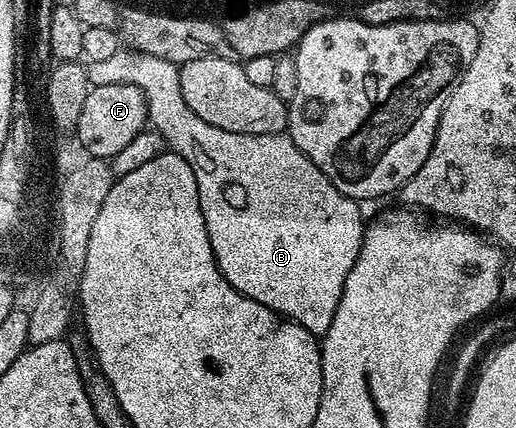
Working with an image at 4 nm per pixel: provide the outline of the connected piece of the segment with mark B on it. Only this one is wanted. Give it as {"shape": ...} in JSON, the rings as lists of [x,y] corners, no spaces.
{"shape":[[[122,48],[115,52],[107,60],[95,60],[88,63],[89,81],[93,86],[103,84],[131,84],[139,88],[145,96],[145,108],[148,121],[152,129],[156,130],[164,140],[166,147],[172,153],[177,154],[187,164],[193,166],[195,180],[199,184],[199,204],[203,208],[203,220],[207,224],[207,236],[213,249],[213,255],[217,261],[217,267],[221,269],[221,275],[228,280],[232,286],[243,296],[251,296],[251,300],[259,300],[267,308],[271,308],[276,314],[283,318],[288,318],[290,322],[298,322],[303,328],[307,328],[314,336],[324,336],[327,328],[331,328],[331,320],[335,316],[335,308],[339,308],[339,296],[343,292],[343,284],[347,280],[347,272],[355,264],[359,256],[361,247],[361,237],[365,235],[366,223],[361,222],[361,210],[354,199],[349,198],[322,172],[313,161],[302,152],[297,145],[292,142],[285,134],[264,134],[255,136],[254,134],[240,134],[239,132],[227,132],[223,128],[215,128],[215,124],[207,124],[207,120],[199,120],[191,108],[187,108],[187,100],[183,100],[183,92],[179,88],[179,66],[178,63],[168,62],[159,56],[144,54],[132,48]]]}

